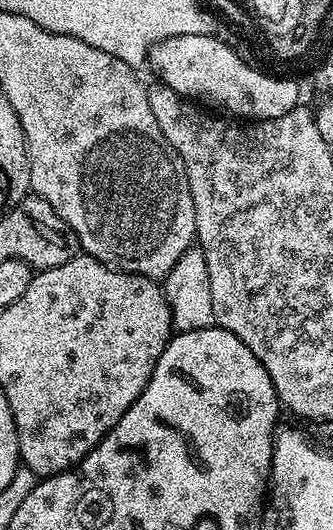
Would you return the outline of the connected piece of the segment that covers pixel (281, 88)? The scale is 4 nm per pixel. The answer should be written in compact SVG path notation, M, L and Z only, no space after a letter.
M217 35L167 37L149 47L147 67L157 74L154 76L160 82L175 89L175 93L192 97L214 112L245 121L283 117L283 113L291 113L302 102L296 78L265 74L253 68Z

